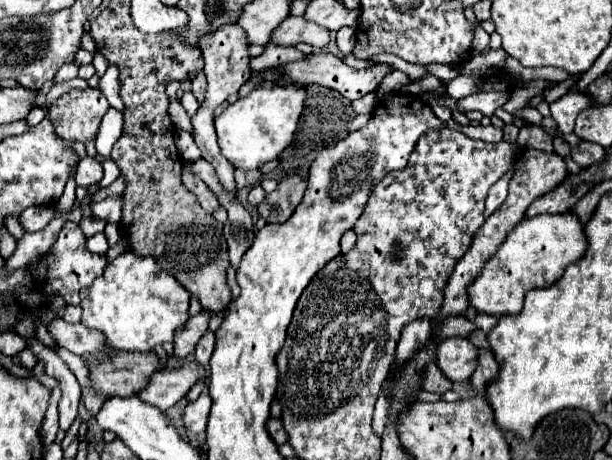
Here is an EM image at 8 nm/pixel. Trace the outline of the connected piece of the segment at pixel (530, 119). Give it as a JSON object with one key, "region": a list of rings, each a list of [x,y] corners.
{"region":[[[524,107],[513,114],[515,118],[527,121],[529,124],[541,126],[543,116],[536,108]]]}

